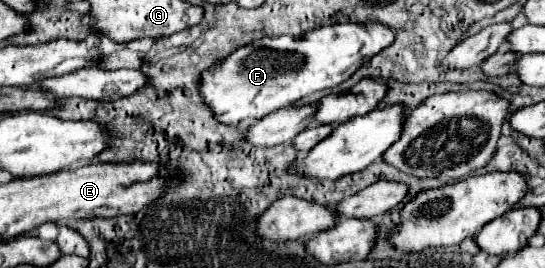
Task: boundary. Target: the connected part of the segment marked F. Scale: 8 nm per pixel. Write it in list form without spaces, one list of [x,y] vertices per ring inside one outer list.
[[[365,22],[321,26],[303,38],[287,34],[279,38],[259,38],[235,48],[225,60],[201,74],[201,98],[221,124],[237,126],[239,122],[253,122],[269,112],[293,106],[317,90],[339,86],[359,66],[389,46],[393,36],[393,30],[381,22]]]

